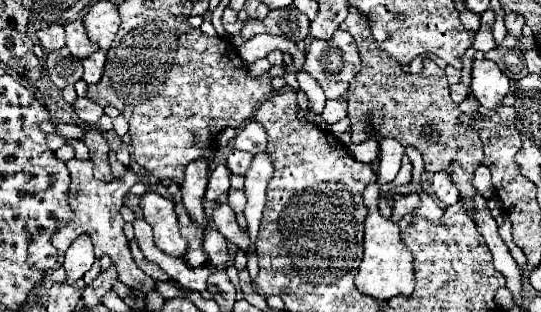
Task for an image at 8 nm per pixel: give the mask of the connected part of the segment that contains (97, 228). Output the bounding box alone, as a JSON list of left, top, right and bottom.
[52,159,154,293]

